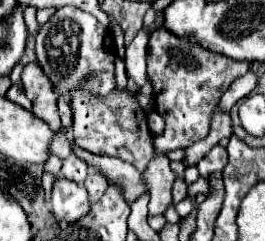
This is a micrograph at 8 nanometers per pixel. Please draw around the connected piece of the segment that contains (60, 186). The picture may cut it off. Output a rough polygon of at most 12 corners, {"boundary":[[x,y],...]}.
{"boundary":[[59,176],[51,190],[57,220],[77,222],[89,212],[87,190]]}

